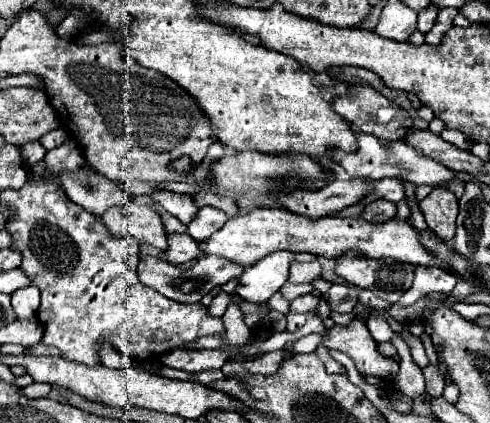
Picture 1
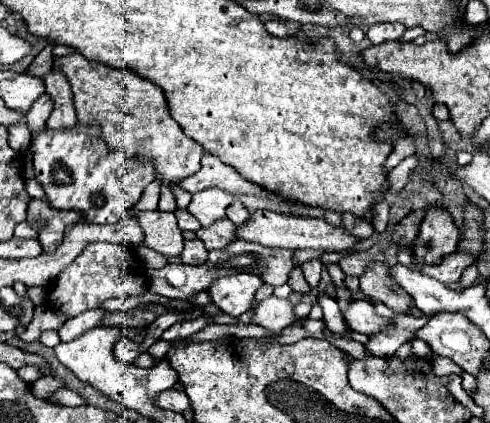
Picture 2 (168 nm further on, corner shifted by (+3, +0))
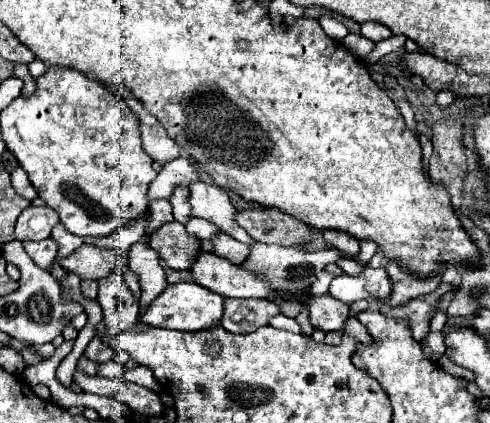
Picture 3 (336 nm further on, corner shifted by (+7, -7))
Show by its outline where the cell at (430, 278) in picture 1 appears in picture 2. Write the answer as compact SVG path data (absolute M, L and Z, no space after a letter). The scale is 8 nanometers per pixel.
M452 253L452 257L444 257L444 261L440 265L420 265L420 273L422 275L430 275L434 279L438 279L440 283L454 283L460 279L464 267L468 267L470 257L468 255L458 255Z

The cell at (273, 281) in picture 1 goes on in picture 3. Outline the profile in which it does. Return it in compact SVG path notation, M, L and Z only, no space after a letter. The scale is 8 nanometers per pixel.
M168 284L164 292L150 302L150 306L138 316L142 324L150 324L156 328L168 330L200 330L212 324L220 324L220 316L224 312L224 296L208 292L208 288L200 288L200 284Z

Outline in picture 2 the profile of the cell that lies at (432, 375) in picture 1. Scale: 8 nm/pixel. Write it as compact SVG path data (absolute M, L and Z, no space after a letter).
M434 357L434 359L432 359L432 371L434 371L434 375L438 375L438 377L450 375L450 373L456 373L456 375L462 373L462 369L460 369L452 359L444 359L444 357Z

